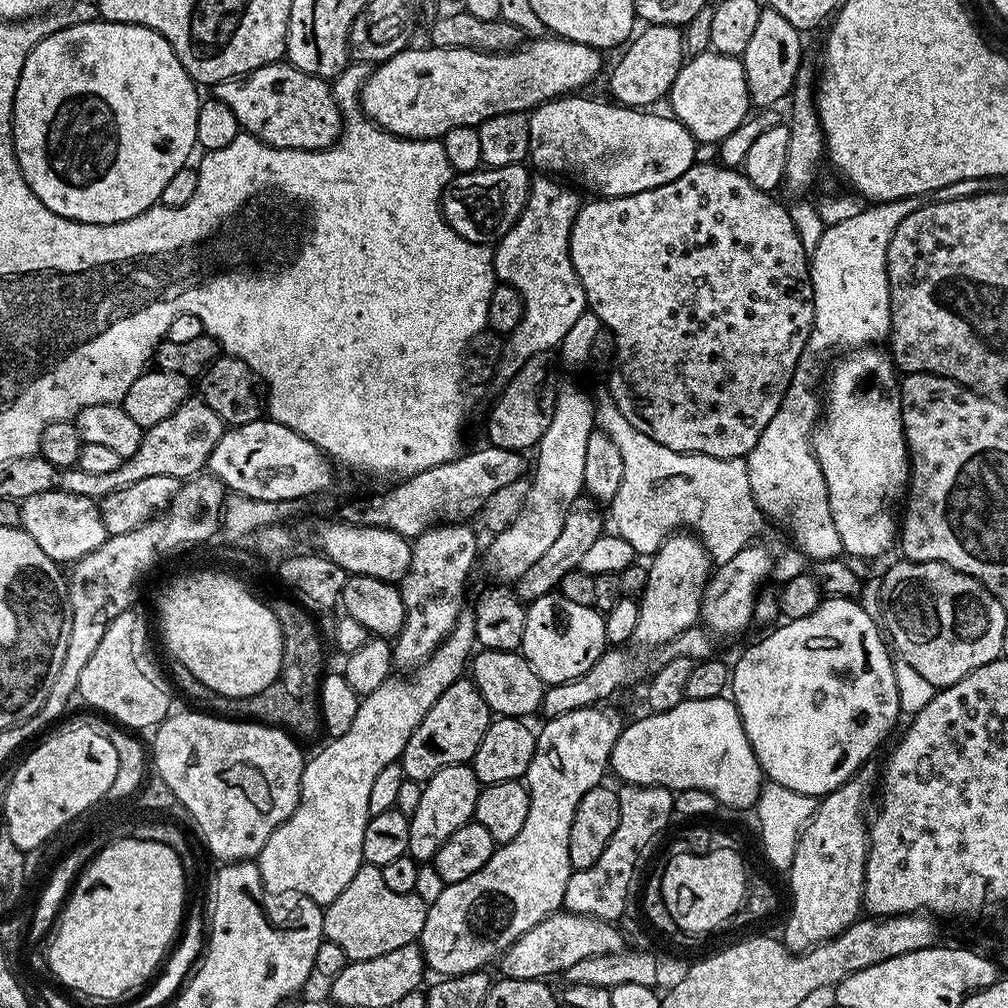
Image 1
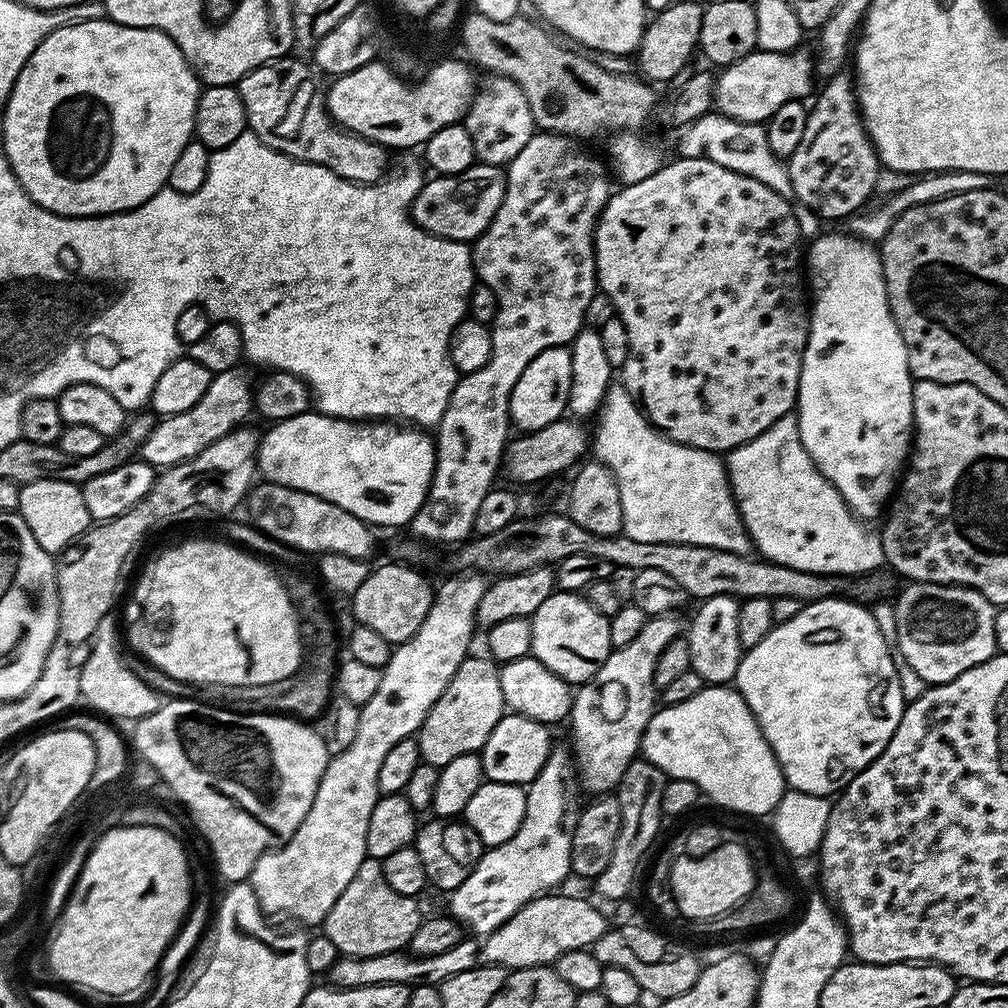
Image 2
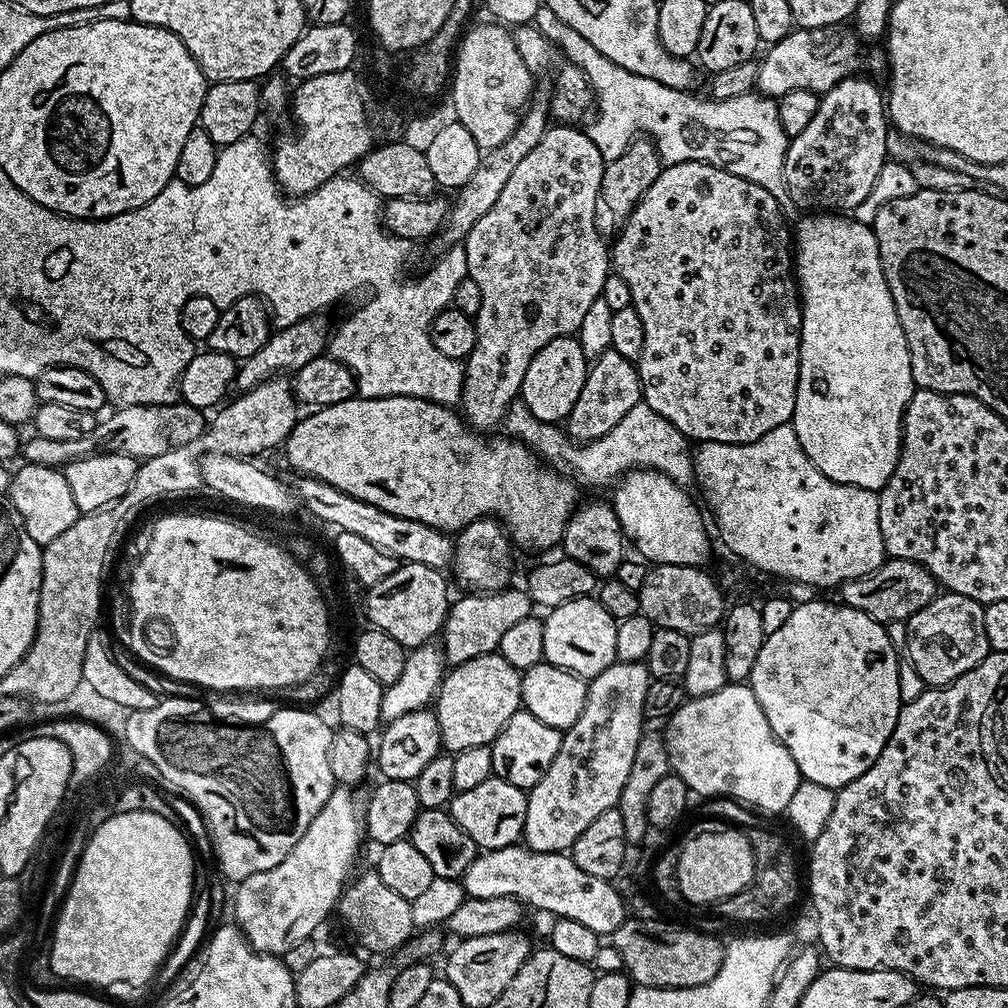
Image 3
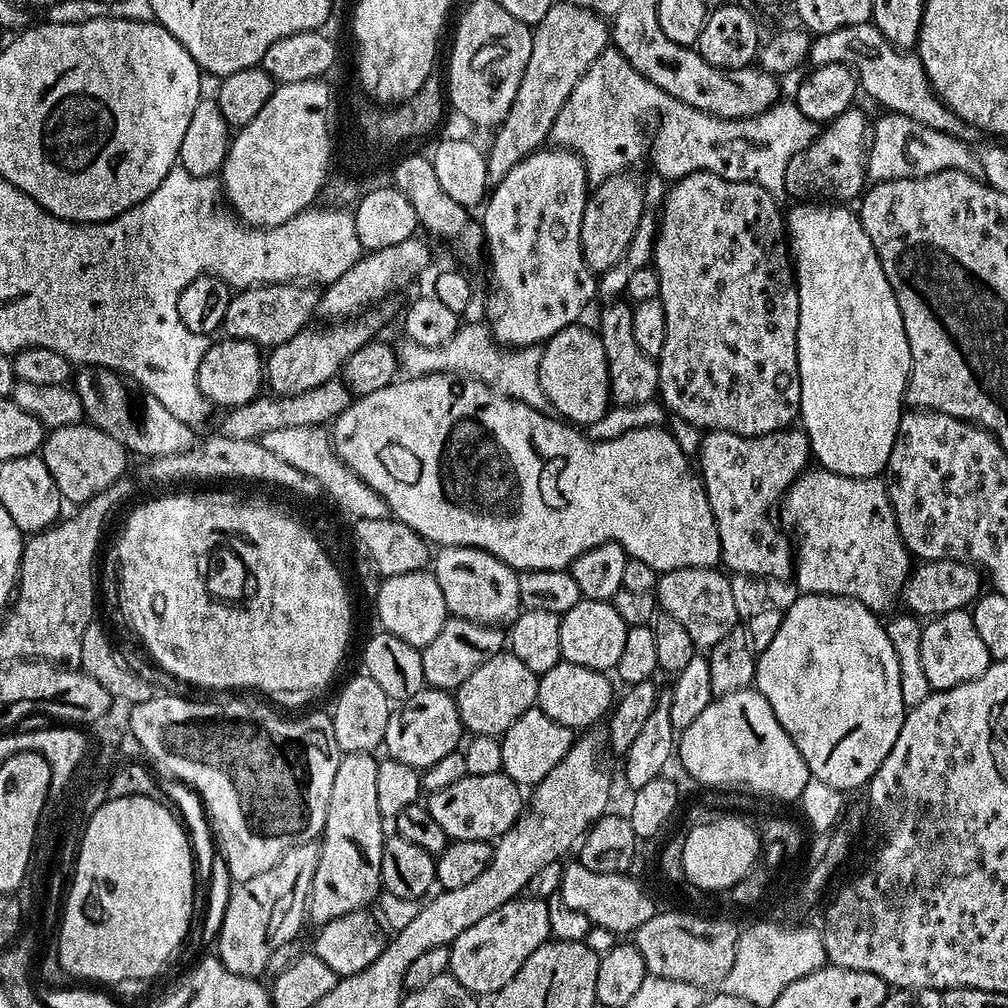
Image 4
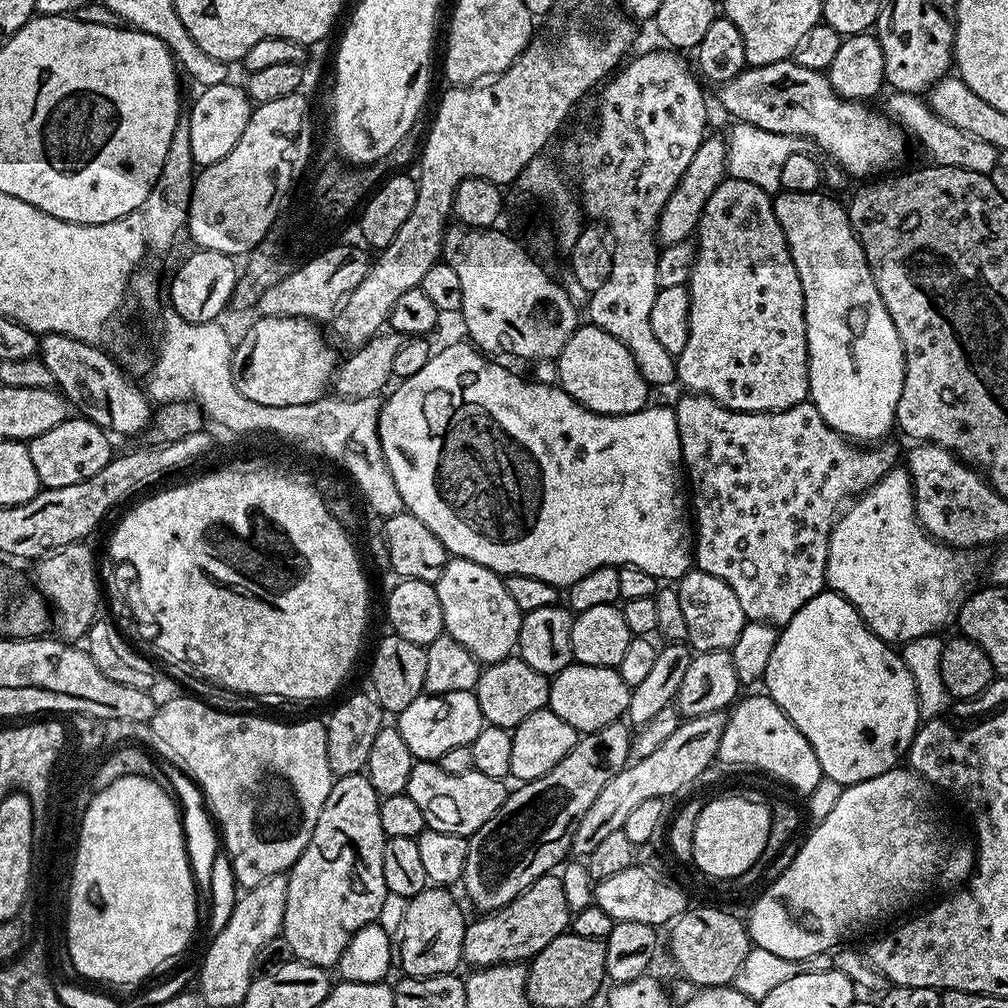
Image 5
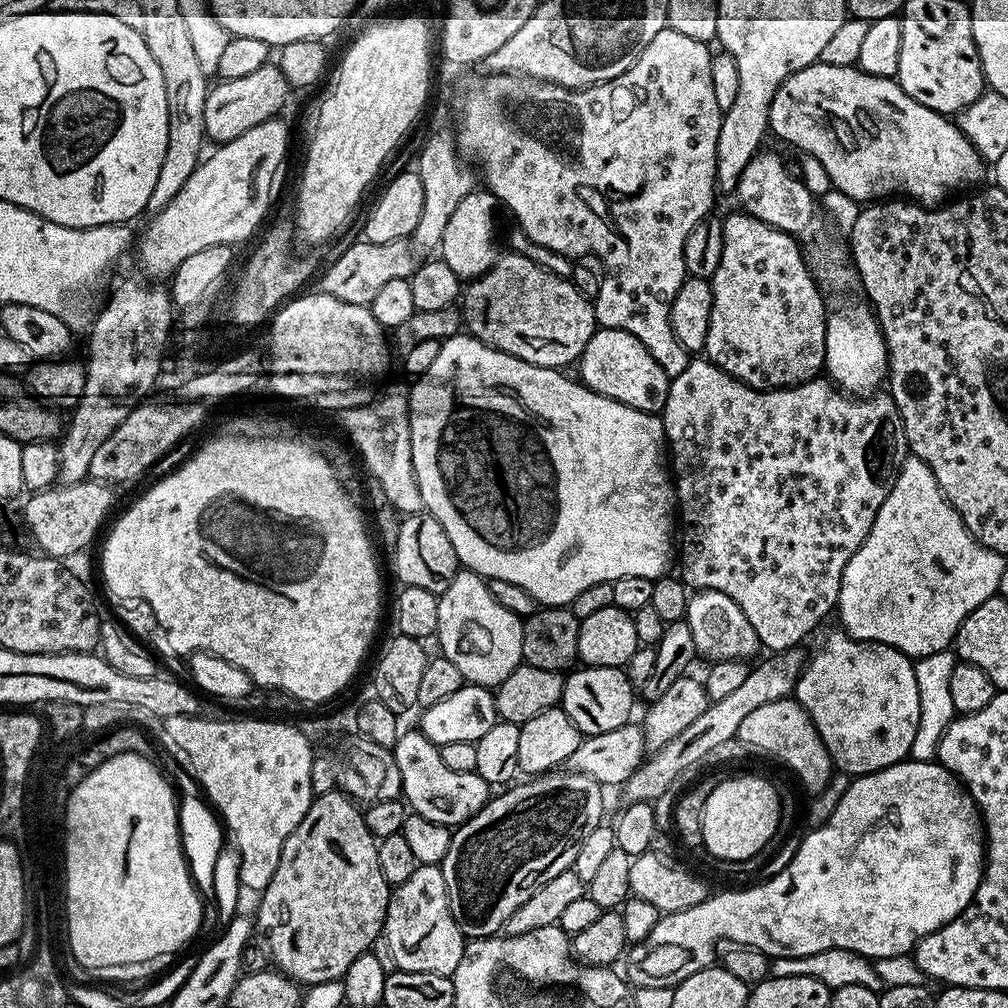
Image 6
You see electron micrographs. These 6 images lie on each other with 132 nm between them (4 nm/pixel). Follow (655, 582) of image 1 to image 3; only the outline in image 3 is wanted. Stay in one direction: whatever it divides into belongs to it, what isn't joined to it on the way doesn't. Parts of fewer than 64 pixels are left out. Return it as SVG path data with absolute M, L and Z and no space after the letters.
M617 662L606 666L602 674L588 680L586 706L582 714L578 714L578 722L574 722L574 726L567 728L561 735L558 754L554 754L550 770L546 770L546 774L542 774L540 781L528 792L522 840L531 851L567 853L578 834L582 834L582 830L586 830L586 826L590 826L598 814L619 805L622 786L626 786L626 778L630 778L630 766L634 766L638 742L646 731L644 703L649 683L648 666L644 662Z

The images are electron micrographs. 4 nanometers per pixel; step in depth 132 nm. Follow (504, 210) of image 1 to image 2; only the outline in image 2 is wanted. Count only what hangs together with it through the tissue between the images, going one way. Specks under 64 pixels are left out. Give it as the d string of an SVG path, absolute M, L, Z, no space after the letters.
M479 162L458 174L433 175L425 179L422 190L418 190L414 198L410 209L412 221L435 236L447 240L475 242L490 226L494 214L498 214L498 206L502 206L507 177L507 171L501 165Z

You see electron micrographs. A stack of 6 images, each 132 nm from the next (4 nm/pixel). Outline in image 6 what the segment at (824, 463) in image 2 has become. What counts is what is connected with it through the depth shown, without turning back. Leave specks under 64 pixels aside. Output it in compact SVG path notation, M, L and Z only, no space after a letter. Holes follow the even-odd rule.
M767 150L757 152L746 170L742 170L734 196L740 199L739 207L743 211L783 232L800 234L812 220L812 191L800 176L789 174L786 160ZM840 248L814 249L812 256L810 252L810 267L825 293L840 292L826 304L828 321L824 368L827 379L849 394L875 393L885 383L888 374L888 347L875 311L859 295L856 297L844 292L854 284L854 268L845 249L844 252Z

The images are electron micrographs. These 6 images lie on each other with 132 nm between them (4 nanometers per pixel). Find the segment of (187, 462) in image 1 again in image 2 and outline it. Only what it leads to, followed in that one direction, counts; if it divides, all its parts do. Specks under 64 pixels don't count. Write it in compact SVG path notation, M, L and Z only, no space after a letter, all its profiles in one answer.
M244 366L230 370L222 370L213 375L210 386L206 386L206 394L190 406L190 410L182 410L182 414L165 416L161 419L146 438L138 453L139 459L151 464L157 470L173 467L175 464L186 463L201 454L208 446L218 442L226 434L241 427L248 415L254 412L254 379Z

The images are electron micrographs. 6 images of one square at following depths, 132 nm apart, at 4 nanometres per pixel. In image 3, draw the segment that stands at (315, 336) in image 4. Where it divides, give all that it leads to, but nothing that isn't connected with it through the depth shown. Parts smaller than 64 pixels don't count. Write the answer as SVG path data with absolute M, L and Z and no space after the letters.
M284 378L263 380L248 392L240 392L237 397L237 400L229 399L215 413L217 416L207 421L206 426L212 429L208 444L212 444L212 448L224 448L227 456L241 458L260 458L256 456L270 451L271 448L279 449L292 433L298 419L298 404L292 395L291 383Z

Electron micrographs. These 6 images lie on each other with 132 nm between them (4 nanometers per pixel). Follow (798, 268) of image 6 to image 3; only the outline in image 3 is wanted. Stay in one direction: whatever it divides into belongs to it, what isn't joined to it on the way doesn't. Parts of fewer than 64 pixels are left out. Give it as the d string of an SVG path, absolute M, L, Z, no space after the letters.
M697 160L670 164L661 167L658 178L654 178L654 186L642 194L638 206L634 206L614 243L610 248L611 267L615 275L621 276L626 282L632 299L631 308L638 310L638 318L642 318L644 341L638 367L643 403L648 404L650 410L662 414L666 422L670 422L692 442L709 440L723 444L745 444L762 438L762 434L770 434L774 426L789 423L794 414L800 377L802 301L794 271L794 240L790 235L790 224L774 194L770 194L770 190L762 190L762 186L754 182L746 182L746 178L738 178L726 170L715 168L712 164L703 164Z

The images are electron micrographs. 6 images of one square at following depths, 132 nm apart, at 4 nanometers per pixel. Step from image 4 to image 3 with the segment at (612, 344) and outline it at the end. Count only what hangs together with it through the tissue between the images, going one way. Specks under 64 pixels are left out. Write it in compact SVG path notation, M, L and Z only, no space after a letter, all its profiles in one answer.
M610 347L589 363L586 382L582 382L582 394L578 394L578 402L574 402L574 410L570 410L566 421L567 435L573 441L589 444L602 438L602 434L610 434L610 430L614 430L614 426L618 426L618 422L641 402L639 367Z

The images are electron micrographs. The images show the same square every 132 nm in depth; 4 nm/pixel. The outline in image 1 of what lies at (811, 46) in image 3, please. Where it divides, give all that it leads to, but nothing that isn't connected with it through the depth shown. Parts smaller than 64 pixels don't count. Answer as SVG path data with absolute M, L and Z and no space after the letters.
M711 50L685 59L678 78L674 78L671 100L671 115L680 120L697 145L719 145L738 126L742 126L753 107L752 95L748 93L748 83L744 77L743 59Z

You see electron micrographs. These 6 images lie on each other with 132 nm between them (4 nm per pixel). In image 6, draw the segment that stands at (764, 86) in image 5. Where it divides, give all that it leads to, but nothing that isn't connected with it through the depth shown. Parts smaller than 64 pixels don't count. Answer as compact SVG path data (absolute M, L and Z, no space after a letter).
M817 62L806 66L806 70L790 74L774 94L768 127L773 137L776 135L801 148L804 156L813 156L822 162L826 174L830 174L833 189L857 202L876 202L903 194L915 203L939 206L953 195L951 192L955 188L963 184L979 185L986 171L978 150L974 150L945 113L930 110L922 106L922 102L914 102L895 79L866 74L859 66L847 68Z

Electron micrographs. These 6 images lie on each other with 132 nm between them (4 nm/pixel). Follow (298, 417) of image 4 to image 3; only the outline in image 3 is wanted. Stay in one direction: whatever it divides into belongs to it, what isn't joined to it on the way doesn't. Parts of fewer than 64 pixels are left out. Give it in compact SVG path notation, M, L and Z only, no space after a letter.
M183 402L170 404L126 404L117 407L108 417L101 419L96 428L86 438L78 442L57 442L51 438L33 435L22 444L22 456L27 463L63 469L71 460L81 460L84 456L113 452L126 454L138 462L164 454L169 448L182 447L194 442L205 430L206 416L201 409Z

